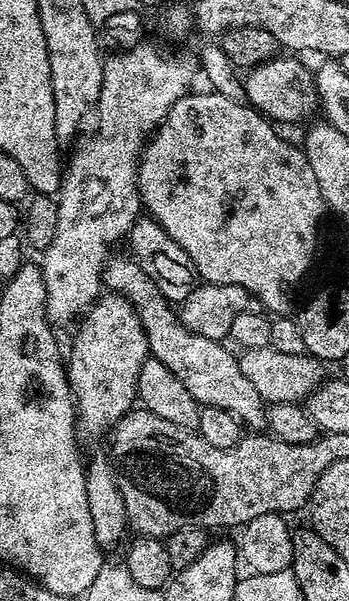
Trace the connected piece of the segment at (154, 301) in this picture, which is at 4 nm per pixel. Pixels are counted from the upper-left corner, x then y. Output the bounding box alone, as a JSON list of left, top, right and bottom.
[102,255,268,428]

